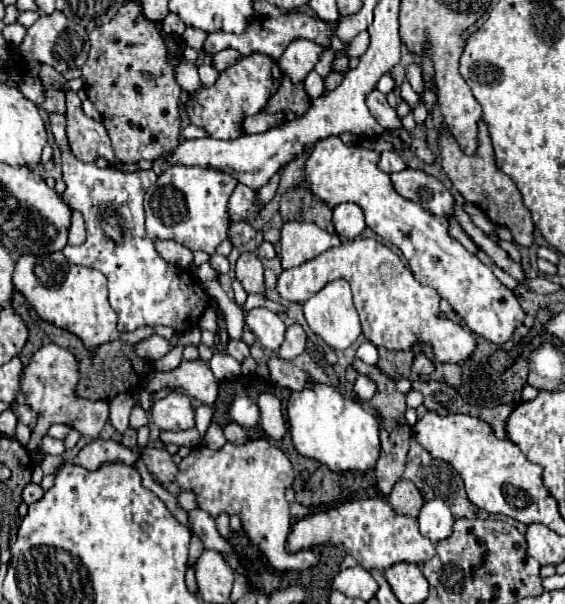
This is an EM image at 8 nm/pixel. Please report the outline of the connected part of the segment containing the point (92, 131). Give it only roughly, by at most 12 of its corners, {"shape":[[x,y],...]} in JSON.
{"shape":[[67,93],[67,139],[73,155],[89,163],[101,155],[121,163],[103,123],[83,113]]}

